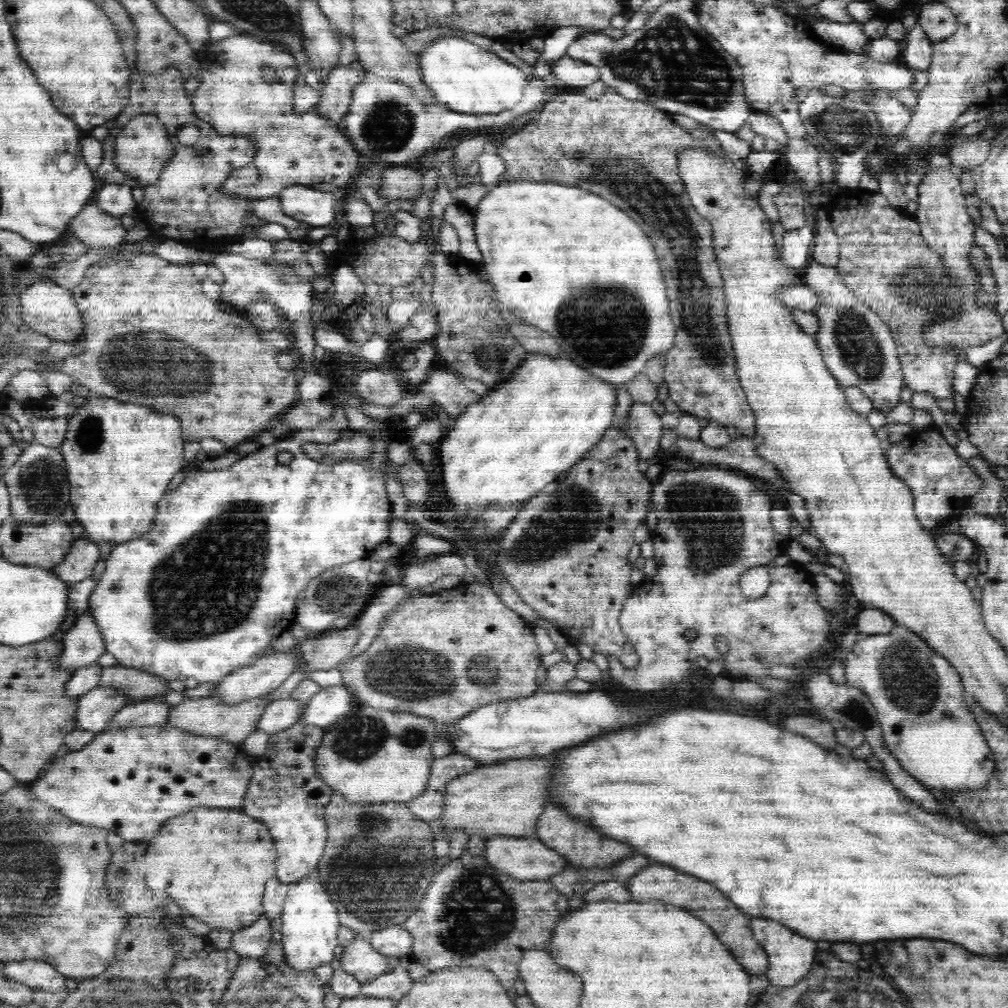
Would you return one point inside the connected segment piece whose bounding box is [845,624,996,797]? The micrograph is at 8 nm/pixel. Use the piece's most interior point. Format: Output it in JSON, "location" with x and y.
{"location":[922,708]}

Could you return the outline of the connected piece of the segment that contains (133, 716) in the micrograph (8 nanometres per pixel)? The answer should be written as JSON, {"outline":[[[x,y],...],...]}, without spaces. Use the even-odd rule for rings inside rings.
{"outline":[[[154,698],[151,700],[144,700],[142,702],[126,704],[126,706],[118,710],[115,716],[112,717],[112,720],[110,720],[109,725],[107,726],[107,729],[134,728],[134,726],[137,725],[166,723],[168,713],[172,707],[174,706],[168,705],[168,703],[164,701],[164,698]]]}

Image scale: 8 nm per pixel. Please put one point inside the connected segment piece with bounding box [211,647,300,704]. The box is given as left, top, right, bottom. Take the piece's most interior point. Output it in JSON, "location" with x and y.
{"location":[266,674]}

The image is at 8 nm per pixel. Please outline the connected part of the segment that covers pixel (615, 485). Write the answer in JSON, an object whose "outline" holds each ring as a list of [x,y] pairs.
{"outline":[[[614,423],[610,426],[609,430],[604,433],[602,439],[591,448],[576,464],[572,465],[572,468],[567,470],[567,475],[564,480],[558,482],[558,488],[552,493],[542,493],[539,497],[533,497],[530,501],[526,502],[526,506],[522,508],[520,516],[504,530],[504,538],[500,540],[499,544],[499,568],[500,573],[504,574],[507,579],[507,583],[512,585],[516,592],[520,595],[520,598],[536,612],[539,618],[548,620],[549,622],[556,622],[557,628],[565,633],[568,633],[571,637],[570,642],[572,644],[585,643],[588,648],[592,648],[593,652],[598,654],[604,654],[608,656],[610,654],[618,657],[624,668],[634,668],[635,664],[638,664],[639,656],[636,654],[634,647],[628,642],[628,637],[624,634],[619,623],[620,612],[624,608],[625,600],[631,594],[633,586],[630,582],[630,577],[634,566],[628,561],[628,552],[630,548],[634,546],[634,530],[645,522],[646,514],[649,513],[648,494],[652,492],[653,484],[648,482],[648,478],[645,476],[643,470],[643,464],[639,460],[638,450],[630,436],[625,436]]]}

